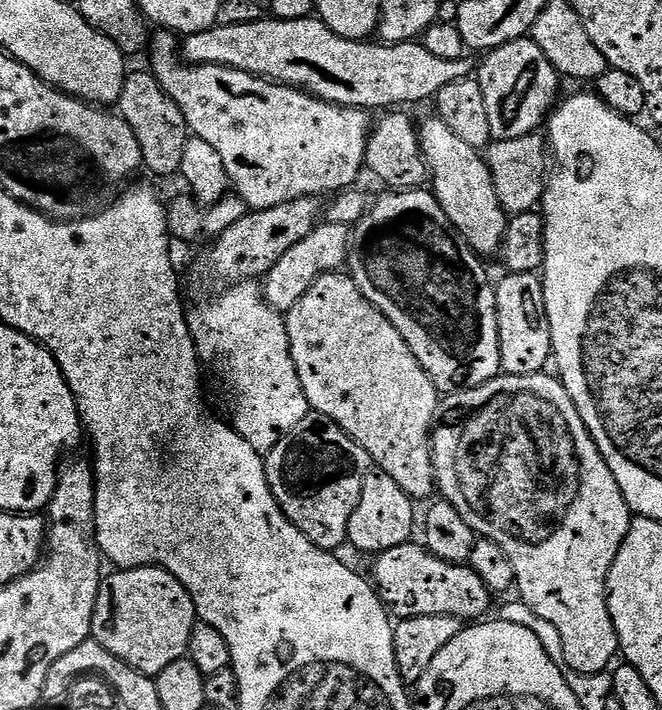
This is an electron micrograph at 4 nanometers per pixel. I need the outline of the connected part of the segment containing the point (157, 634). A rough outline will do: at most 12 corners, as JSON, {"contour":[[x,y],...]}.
{"contour":[[165,568],[112,570],[91,639],[155,678],[198,622]]}

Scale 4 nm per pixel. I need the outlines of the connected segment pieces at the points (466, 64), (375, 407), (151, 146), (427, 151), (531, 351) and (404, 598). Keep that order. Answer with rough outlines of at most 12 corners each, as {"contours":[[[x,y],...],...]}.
{"contours":[[[319,18],[185,35],[217,64],[342,108],[396,110],[467,80],[422,42],[347,40]],[[343,271],[286,313],[313,413],[413,502],[442,396]],[[129,71],[118,115],[143,167],[176,176],[190,133],[151,71]],[[438,118],[419,125],[430,188],[481,258],[509,213],[487,159]],[[544,282],[495,285],[500,370],[534,376],[553,359]],[[420,542],[375,557],[371,583],[397,621],[487,617],[468,564]]]}

